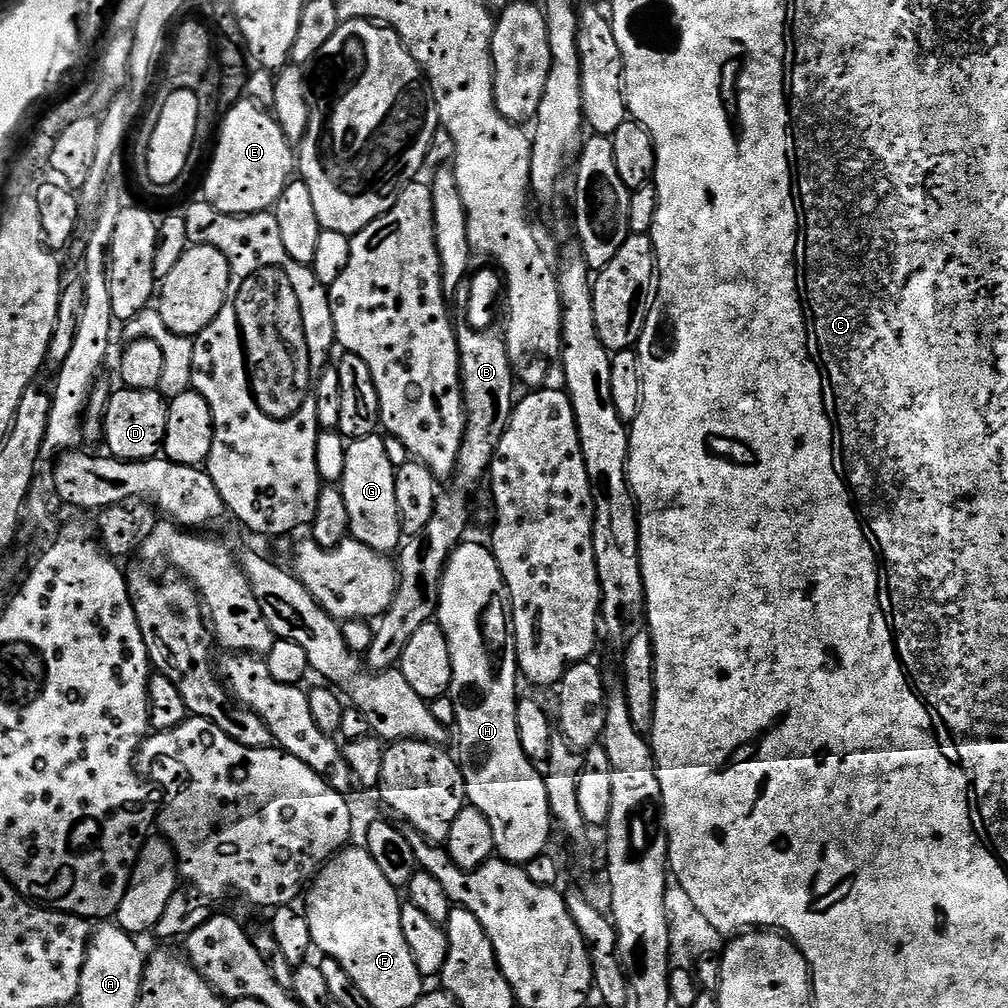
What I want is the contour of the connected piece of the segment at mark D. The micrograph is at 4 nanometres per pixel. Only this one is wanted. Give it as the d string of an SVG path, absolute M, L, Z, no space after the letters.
M117 387L109 395L104 415L104 434L107 455L114 460L155 460L161 455L166 438L166 418L169 401L159 391L134 390Z

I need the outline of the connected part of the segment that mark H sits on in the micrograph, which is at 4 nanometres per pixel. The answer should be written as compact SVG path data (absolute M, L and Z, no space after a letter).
M462 542L453 550L448 559L448 565L442 578L440 587L440 604L436 608L435 619L438 621L441 630L446 634L446 642L450 646L450 662L452 663L452 686L450 695L454 702L454 714L456 715L455 735L460 735L460 748L464 751L464 760L462 759L462 771L464 774L464 795L467 803L471 807L482 810L486 814L486 822L490 822L490 830L494 830L495 855L499 859L510 862L511 864L525 865L529 864L534 858L545 855L549 851L548 839L554 832L554 821L552 819L552 807L550 798L546 798L546 782L544 781L544 772L541 771L533 760L526 758L522 750L522 742L518 742L518 714L516 713L516 676L518 680L518 665L516 662L516 638L512 635L512 600L508 597L506 582L502 578L502 570L498 570L498 562L494 558L491 547L480 544L468 544Z

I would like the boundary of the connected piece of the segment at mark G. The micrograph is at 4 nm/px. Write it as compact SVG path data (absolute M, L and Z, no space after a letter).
M377 434L358 438L348 444L346 470L339 482L340 493L346 498L346 514L350 514L348 527L351 539L370 546L376 552L392 554L401 547L398 494L394 494L397 465L384 445L385 437Z

